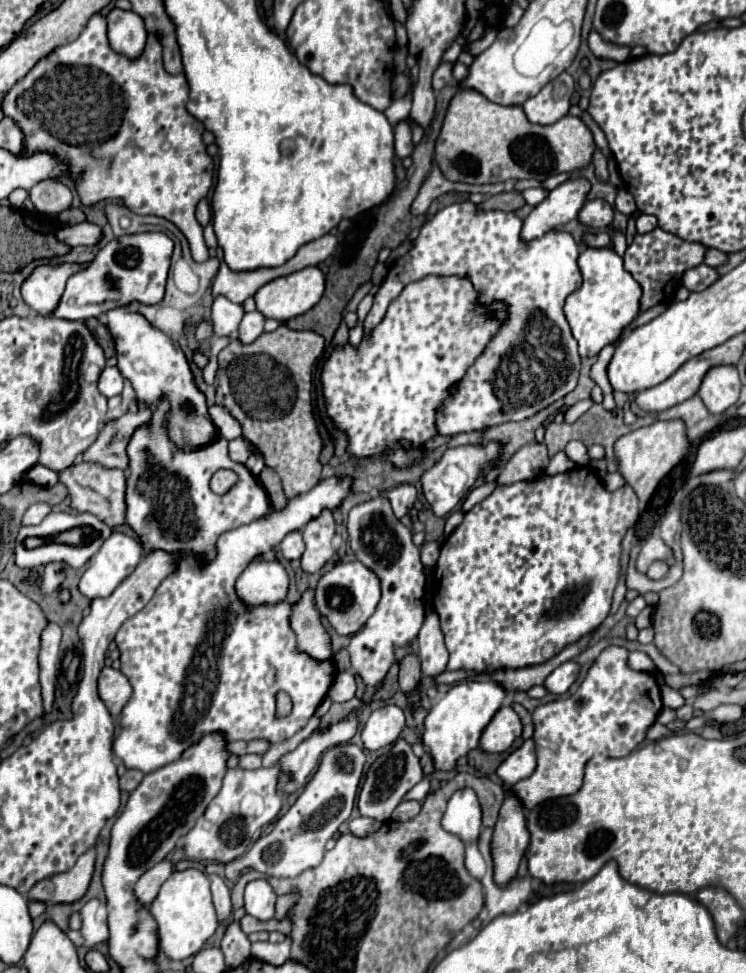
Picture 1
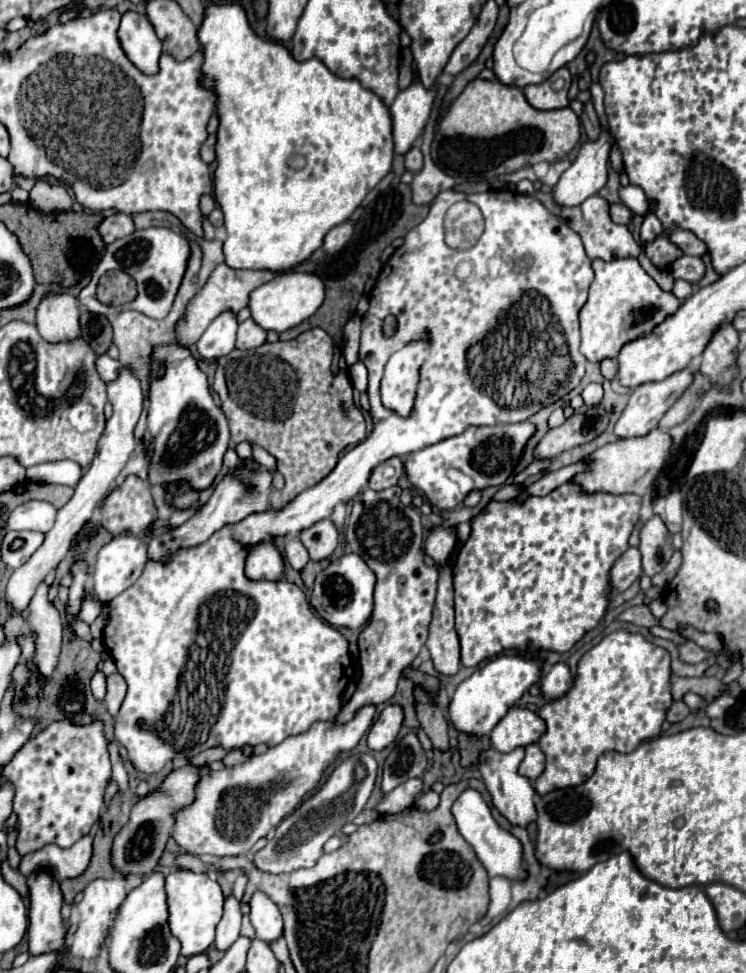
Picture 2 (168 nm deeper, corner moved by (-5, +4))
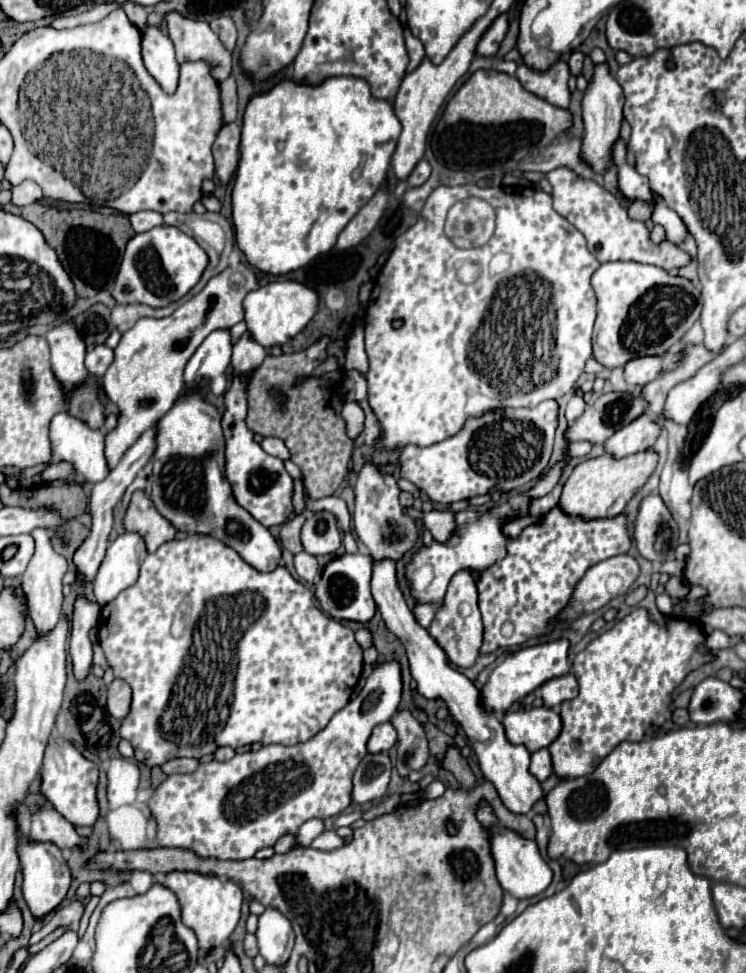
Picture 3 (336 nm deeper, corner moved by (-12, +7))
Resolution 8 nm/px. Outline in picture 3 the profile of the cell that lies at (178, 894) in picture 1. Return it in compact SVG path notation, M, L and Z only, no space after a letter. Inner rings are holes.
M170 872L164 878L164 886L176 894L182 908L182 922L196 932L200 950L210 950L224 944L226 938L234 932L240 920L244 894L242 888L232 880L218 876L202 876L196 872Z

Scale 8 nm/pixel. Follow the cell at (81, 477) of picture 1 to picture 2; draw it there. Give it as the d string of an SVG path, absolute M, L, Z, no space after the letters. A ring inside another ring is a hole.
M129 475L123 485L111 489L97 509L101 525L113 535L119 535L125 529L135 535L143 535L147 525L157 519L151 489L133 475Z

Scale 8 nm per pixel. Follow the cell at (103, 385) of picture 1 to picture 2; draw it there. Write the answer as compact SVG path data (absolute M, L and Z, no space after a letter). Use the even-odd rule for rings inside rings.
M99 355L95 365L97 365L97 373L99 373L99 377L101 377L105 383L109 383L109 381L117 381L117 373L121 371L121 363L119 363L119 361L111 359L109 355Z

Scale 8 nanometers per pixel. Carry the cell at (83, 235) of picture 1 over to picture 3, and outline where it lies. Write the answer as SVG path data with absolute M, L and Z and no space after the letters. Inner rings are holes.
M138 212L138 214L132 214L130 222L132 222L132 228L136 232L148 232L148 230L152 230L156 226L164 226L162 214L158 214L158 212Z

